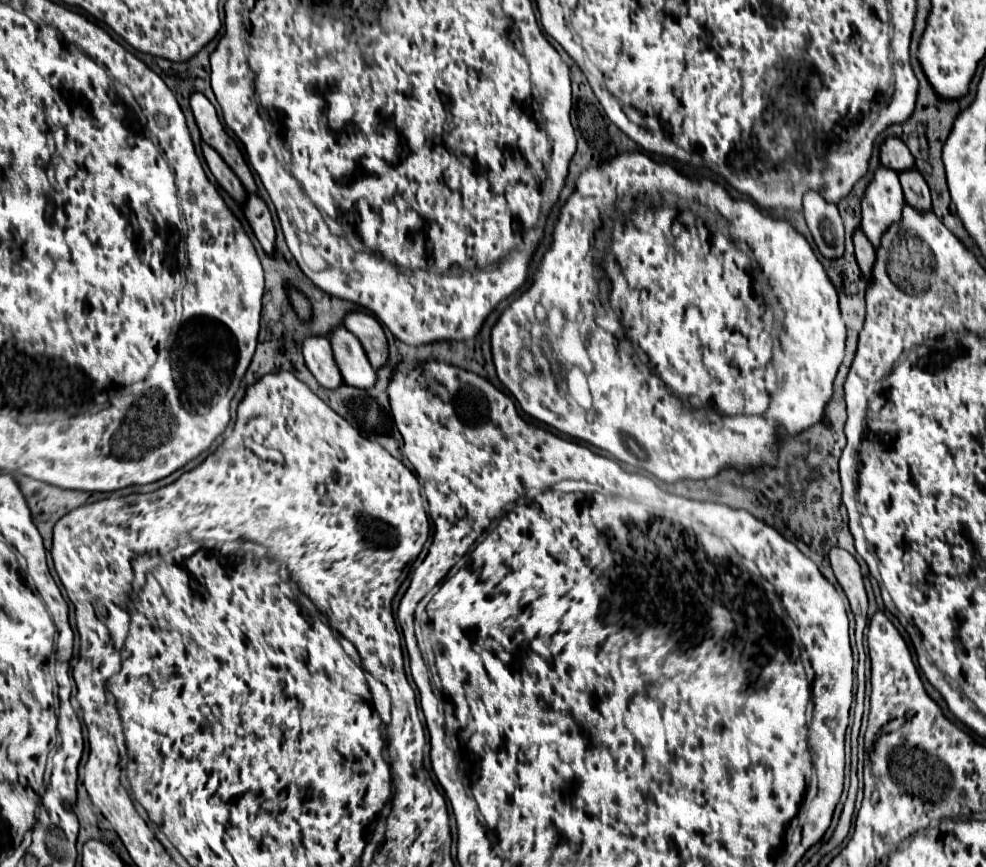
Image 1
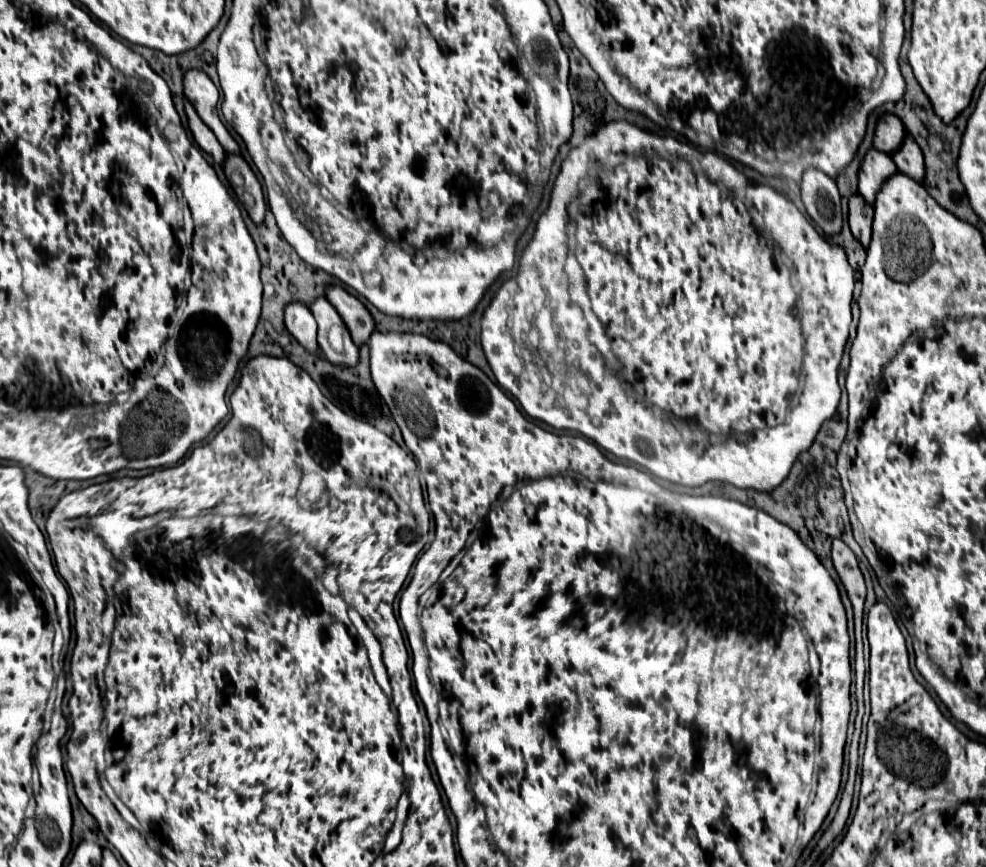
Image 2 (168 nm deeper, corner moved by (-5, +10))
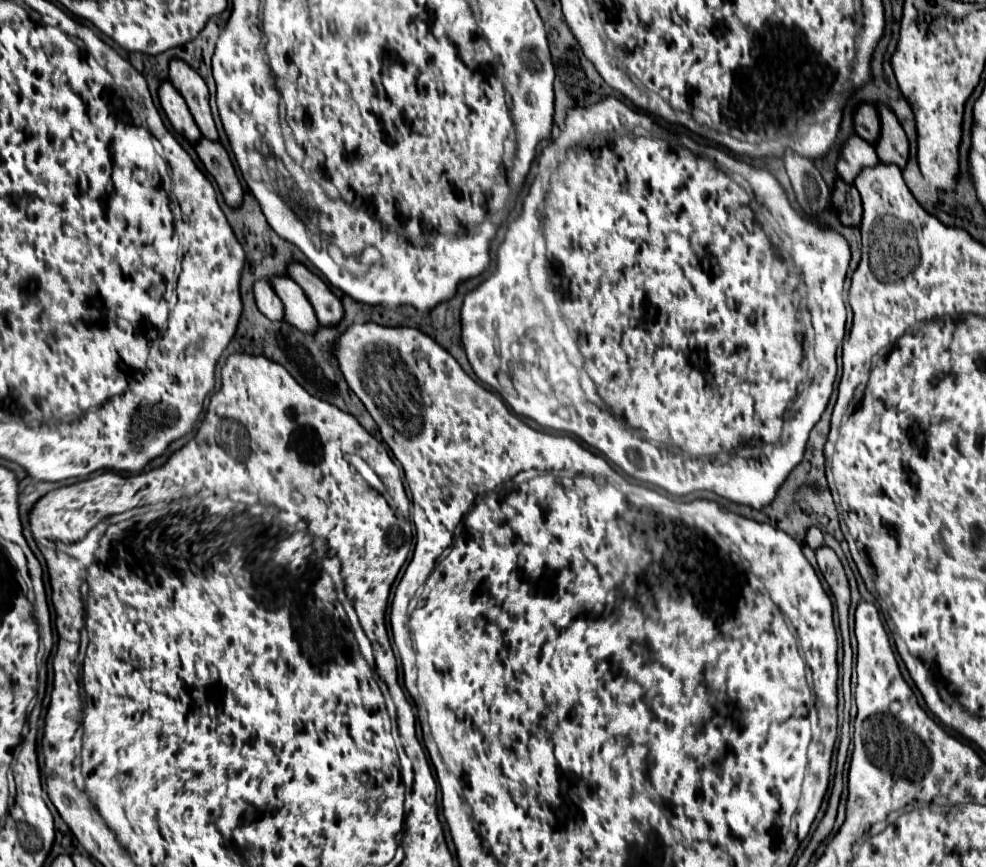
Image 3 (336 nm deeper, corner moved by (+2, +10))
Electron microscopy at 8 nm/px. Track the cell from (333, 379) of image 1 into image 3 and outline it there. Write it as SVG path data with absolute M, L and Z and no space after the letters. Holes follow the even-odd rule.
M256 281L256 283L254 283L254 299L256 299L258 309L260 309L268 319L272 319L272 321L282 321L282 319L284 319L280 299L276 297L276 293L272 291L272 287L270 287L268 281Z

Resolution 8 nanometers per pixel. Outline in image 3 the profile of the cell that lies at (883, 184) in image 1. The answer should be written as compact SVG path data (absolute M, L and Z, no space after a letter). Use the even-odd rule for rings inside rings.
M850 135L840 149L840 157L836 161L836 171L844 181L854 183L860 169L872 167L876 163L878 163L878 157L876 157L874 145L860 139L858 135Z

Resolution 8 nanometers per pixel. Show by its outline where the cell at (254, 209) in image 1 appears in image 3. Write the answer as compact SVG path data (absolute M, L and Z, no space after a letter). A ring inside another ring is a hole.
M198 139L194 145L200 161L204 163L206 171L214 177L214 181L220 187L220 193L224 195L224 201L228 207L238 207L242 203L242 185L236 177L234 165L226 153L226 149L218 141L210 139Z

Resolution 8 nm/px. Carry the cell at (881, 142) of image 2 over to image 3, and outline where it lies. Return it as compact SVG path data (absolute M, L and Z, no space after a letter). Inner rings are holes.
M862 103L854 111L854 131L858 137L862 137L868 143L874 143L880 135L880 117L872 103Z

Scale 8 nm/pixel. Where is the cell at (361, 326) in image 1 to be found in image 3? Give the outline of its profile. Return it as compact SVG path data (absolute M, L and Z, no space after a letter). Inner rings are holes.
M292 261L286 267L286 273L306 293L306 299L310 301L318 323L320 325L338 325L338 321L344 317L344 309L342 309L340 299L326 287L326 283L298 261Z

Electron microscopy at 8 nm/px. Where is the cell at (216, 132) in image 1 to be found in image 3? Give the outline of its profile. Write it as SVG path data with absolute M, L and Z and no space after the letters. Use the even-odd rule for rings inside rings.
M182 59L170 61L168 79L180 91L184 101L188 103L188 109L190 109L202 137L206 137L210 141L218 141L216 125L214 125L212 111L210 111L210 105L208 105L210 93L208 93L208 87L206 87L204 79Z

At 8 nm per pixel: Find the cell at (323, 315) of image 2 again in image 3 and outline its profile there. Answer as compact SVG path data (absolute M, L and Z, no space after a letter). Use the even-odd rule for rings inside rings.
M278 275L270 281L272 289L280 297L284 305L284 319L294 325L300 331L312 331L316 329L316 317L312 313L312 305L308 305L308 299L304 297L304 291L300 285L296 285L290 277Z

